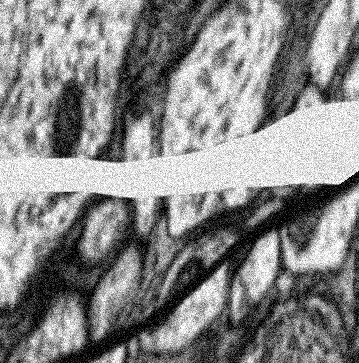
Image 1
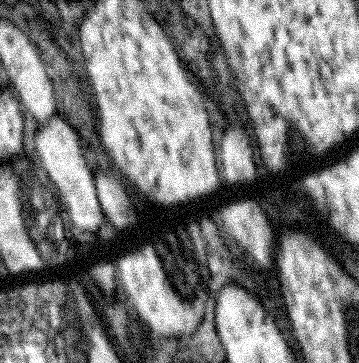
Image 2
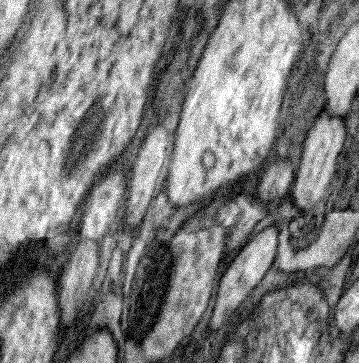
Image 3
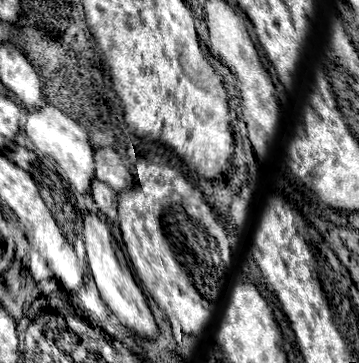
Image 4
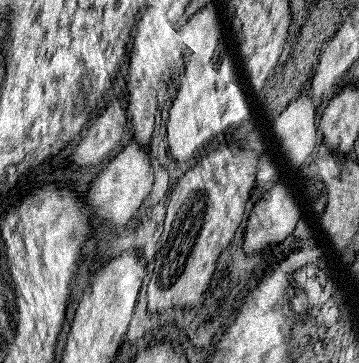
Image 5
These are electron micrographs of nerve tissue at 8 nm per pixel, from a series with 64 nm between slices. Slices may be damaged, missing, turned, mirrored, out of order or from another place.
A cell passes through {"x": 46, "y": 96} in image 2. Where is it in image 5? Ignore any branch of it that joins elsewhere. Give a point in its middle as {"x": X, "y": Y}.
{"x": 342, "y": 50}

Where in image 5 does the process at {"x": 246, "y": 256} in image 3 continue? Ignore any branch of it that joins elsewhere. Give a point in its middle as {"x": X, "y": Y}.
{"x": 272, "y": 218}

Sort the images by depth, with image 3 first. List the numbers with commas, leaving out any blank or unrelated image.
3, 1, 2, 4, 5

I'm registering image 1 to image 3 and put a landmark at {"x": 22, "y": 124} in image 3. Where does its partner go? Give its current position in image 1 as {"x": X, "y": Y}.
{"x": 0, "y": 113}

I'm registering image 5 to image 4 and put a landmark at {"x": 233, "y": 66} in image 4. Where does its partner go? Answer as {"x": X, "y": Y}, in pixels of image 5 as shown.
{"x": 159, "y": 64}

